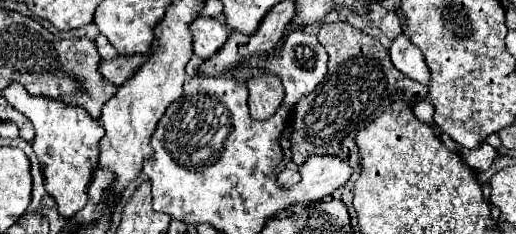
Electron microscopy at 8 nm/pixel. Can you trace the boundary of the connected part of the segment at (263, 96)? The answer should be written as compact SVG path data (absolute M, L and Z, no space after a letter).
M271 75L253 77L251 83L247 83L247 87L249 87L251 117L255 121L265 121L265 119L273 117L285 97L279 77L271 77Z

